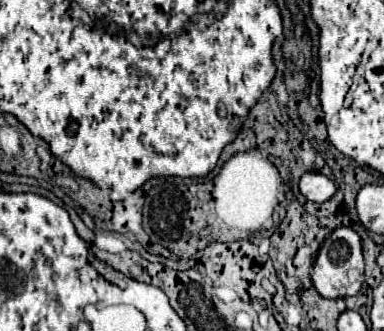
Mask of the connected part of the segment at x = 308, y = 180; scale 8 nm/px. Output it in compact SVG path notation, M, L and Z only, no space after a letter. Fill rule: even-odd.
M306 173L300 179L300 191L308 200L323 203L338 191L338 187L322 173Z

